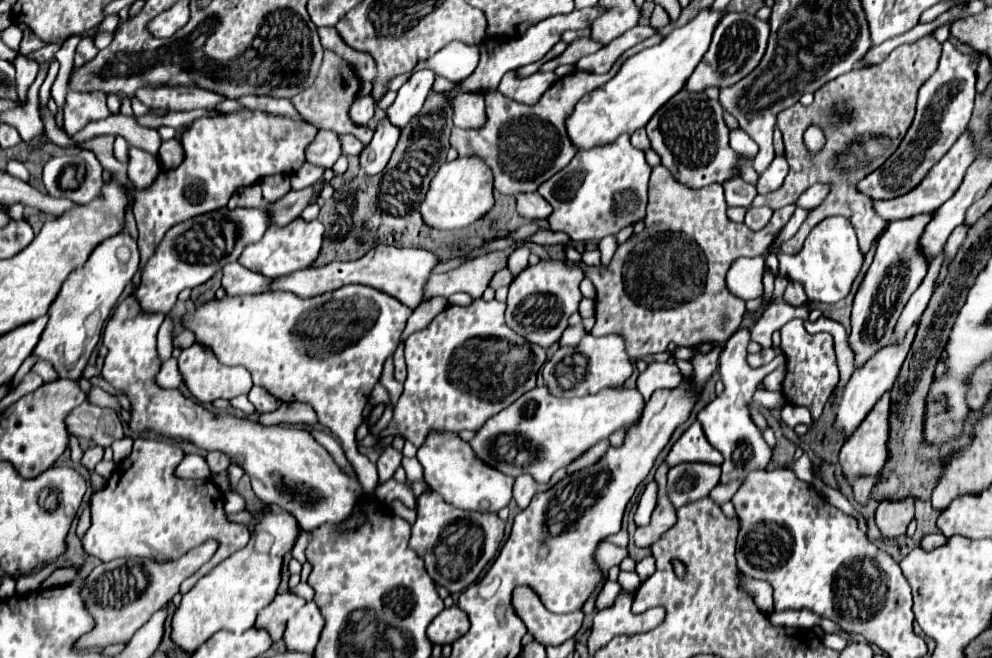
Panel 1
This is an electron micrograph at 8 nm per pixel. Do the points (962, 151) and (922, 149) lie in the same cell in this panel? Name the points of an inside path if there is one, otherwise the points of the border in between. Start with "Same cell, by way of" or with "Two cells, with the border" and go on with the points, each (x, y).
Two cells, with the border (872, 199), (887, 201), (914, 190), (915, 186), (918, 186), (919, 182), (922, 182), (923, 178), (926, 177), (928, 171), (968, 131)

